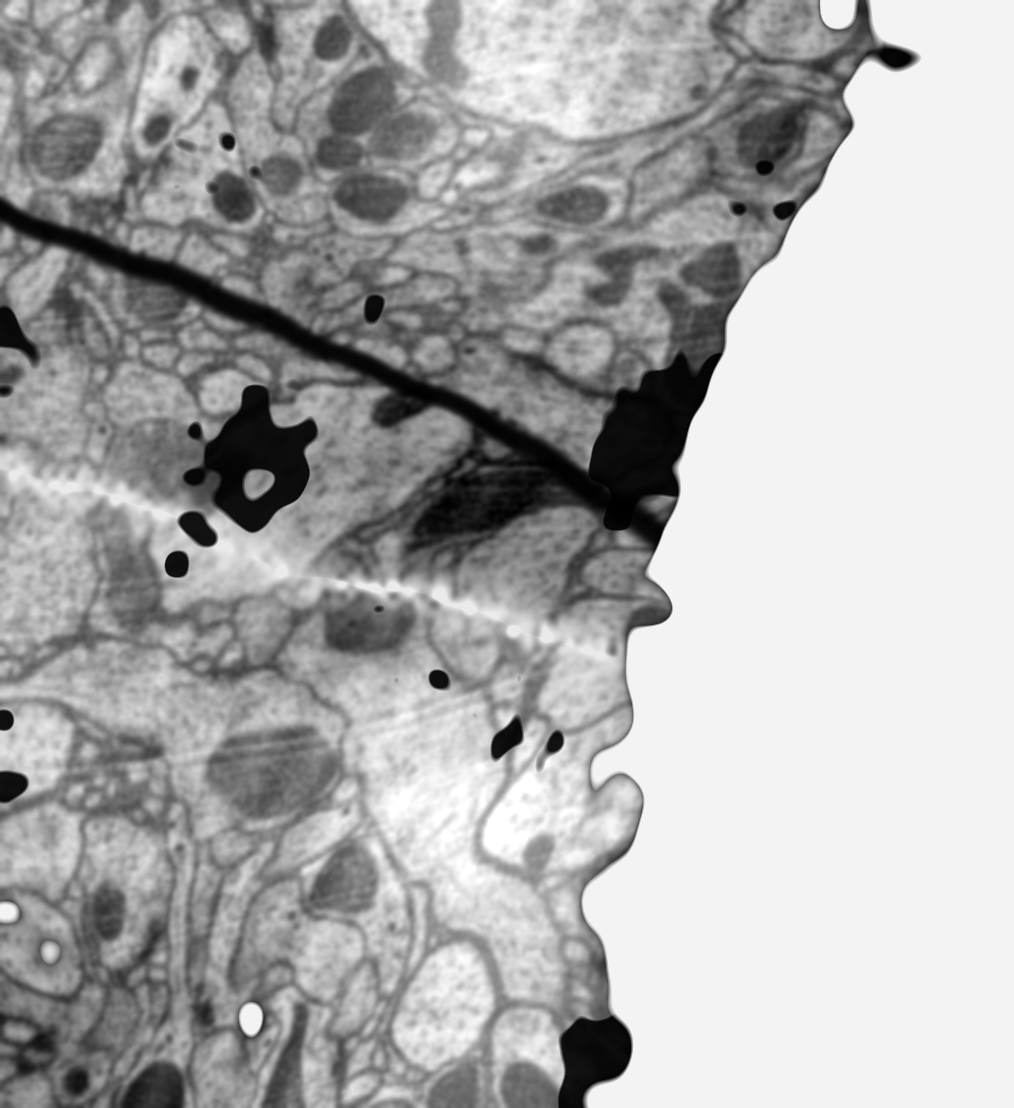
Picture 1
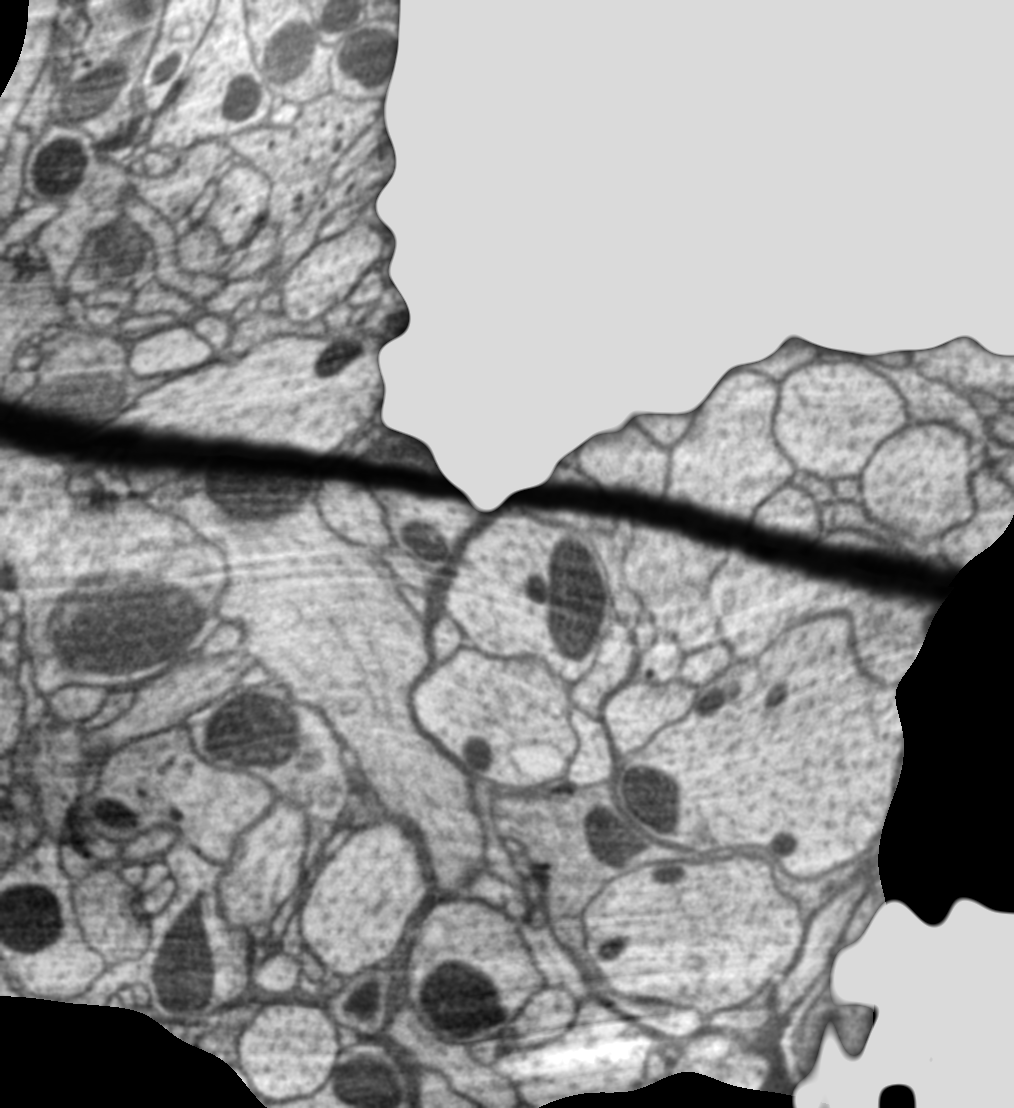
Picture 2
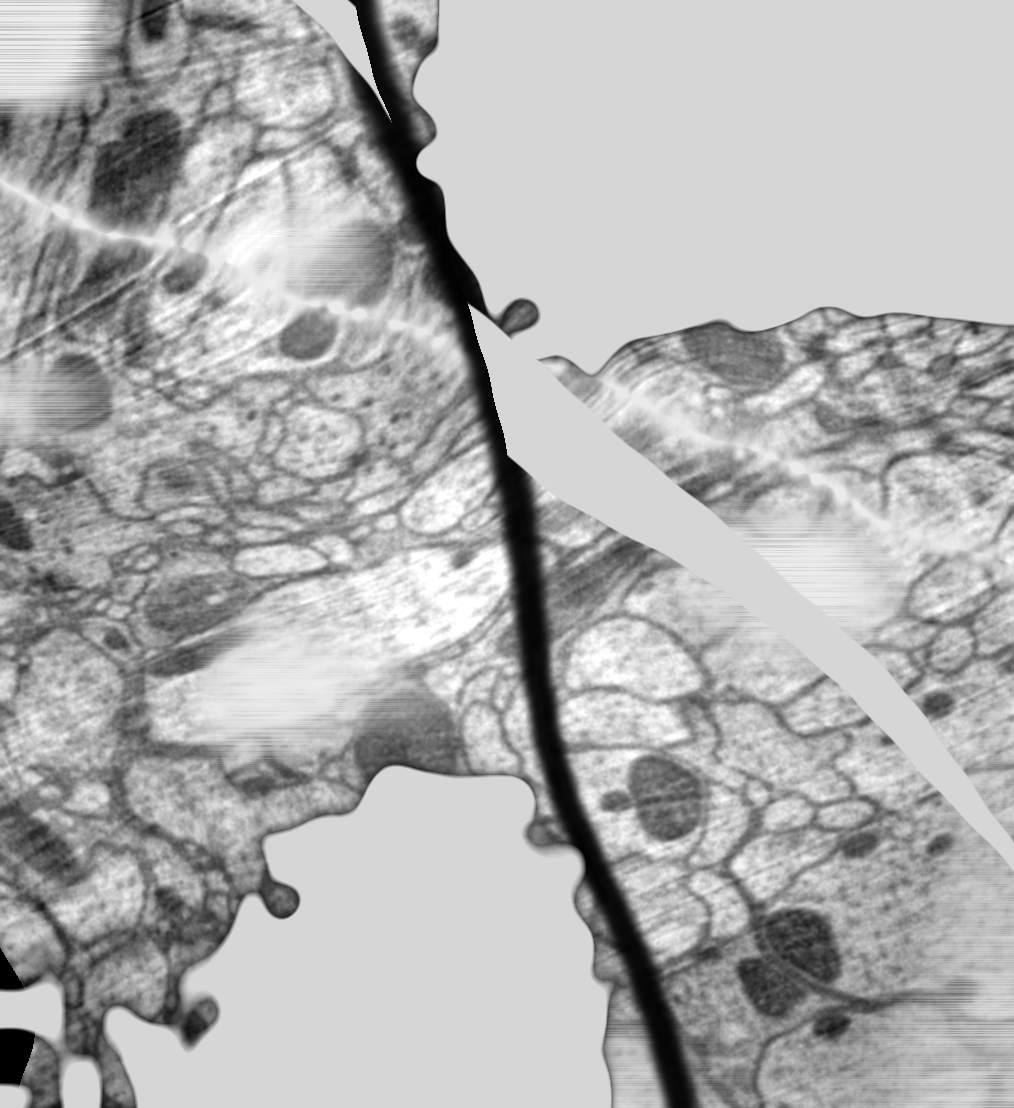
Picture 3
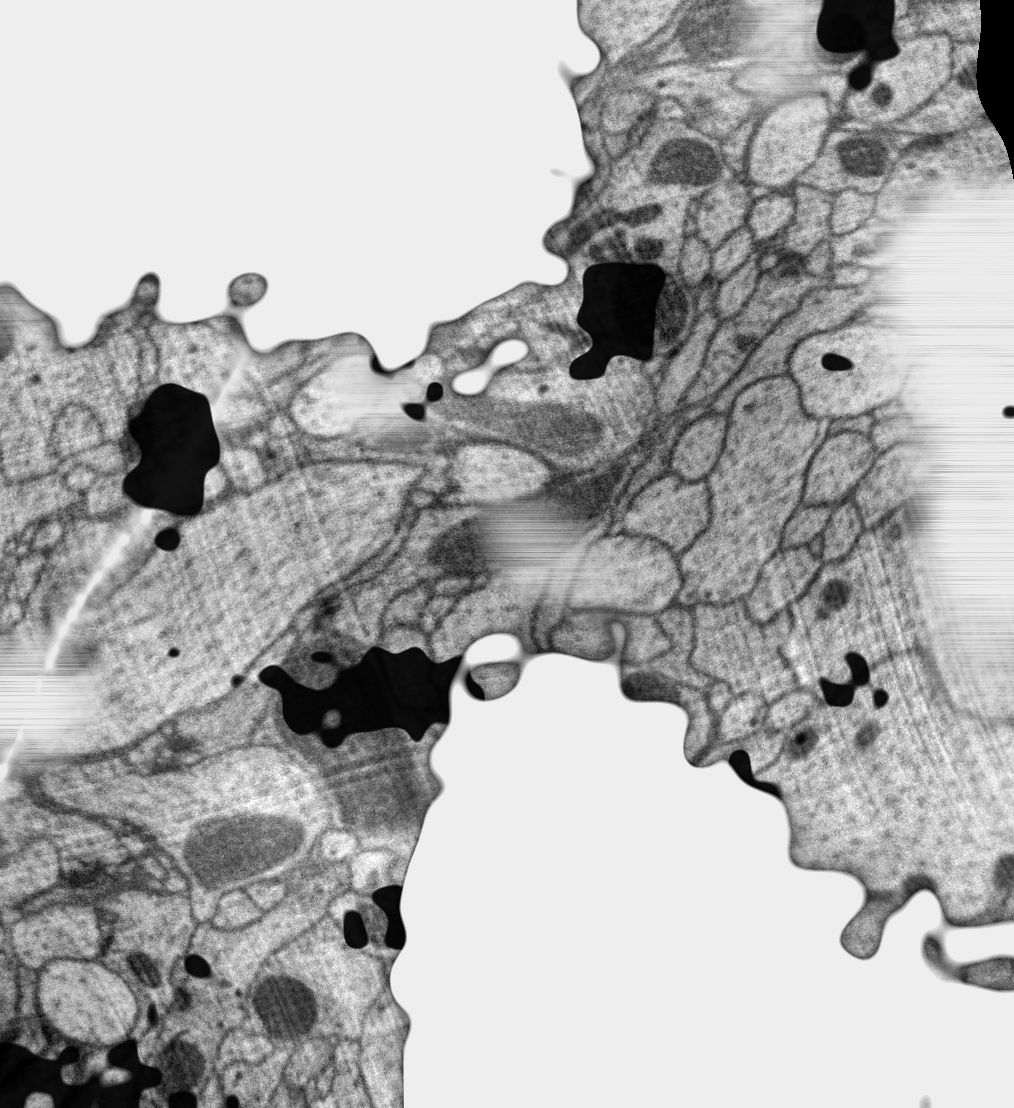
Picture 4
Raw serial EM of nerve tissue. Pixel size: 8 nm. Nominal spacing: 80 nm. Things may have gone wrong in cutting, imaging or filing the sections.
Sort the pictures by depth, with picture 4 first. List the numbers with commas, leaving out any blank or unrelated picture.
4, 3, 2, 1

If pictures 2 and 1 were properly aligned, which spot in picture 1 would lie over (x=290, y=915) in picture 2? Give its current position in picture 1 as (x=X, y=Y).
(x=375, y=1033)

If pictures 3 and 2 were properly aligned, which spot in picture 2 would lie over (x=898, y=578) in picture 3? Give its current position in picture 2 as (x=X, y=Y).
(x=743, y=500)

